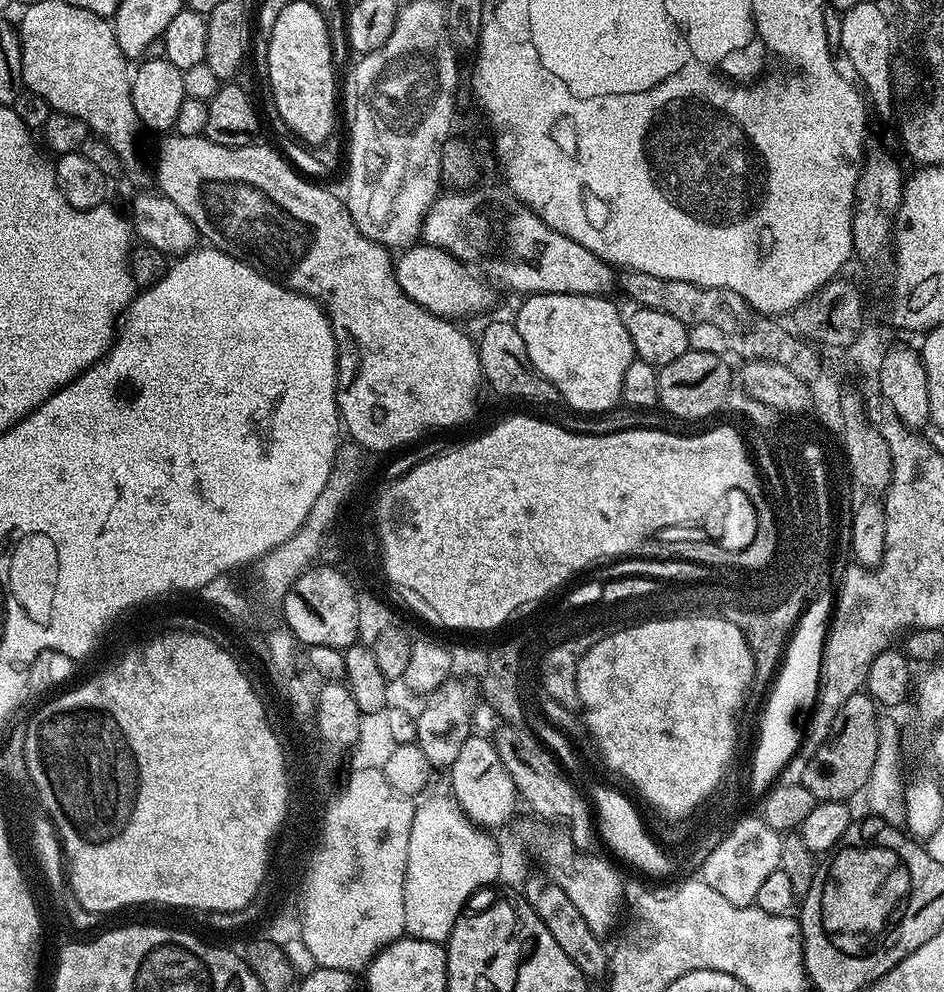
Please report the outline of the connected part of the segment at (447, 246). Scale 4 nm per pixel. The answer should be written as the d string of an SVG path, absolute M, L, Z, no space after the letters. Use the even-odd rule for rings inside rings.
M480 187L448 190L437 195L436 201L428 207L428 213L424 216L423 243L448 252L455 260L459 260L461 264L479 273L485 281L493 285L501 284L502 287L509 288L512 292L524 292L520 294L598 296L607 293L609 291L607 288L611 284L613 287L614 274L612 276L611 267L601 256L594 255L590 250L586 250L586 246L546 226L546 222L542 222L542 218L534 214L534 210L530 210L530 206L523 204L507 187Z

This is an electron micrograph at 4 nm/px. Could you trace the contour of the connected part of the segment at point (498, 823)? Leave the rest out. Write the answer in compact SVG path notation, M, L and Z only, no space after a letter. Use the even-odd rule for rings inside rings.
M473 734L466 738L466 742L462 742L462 750L458 750L458 758L454 758L450 775L453 792L451 795L468 819L481 829L500 829L517 811L515 808L518 795L515 784L488 736Z

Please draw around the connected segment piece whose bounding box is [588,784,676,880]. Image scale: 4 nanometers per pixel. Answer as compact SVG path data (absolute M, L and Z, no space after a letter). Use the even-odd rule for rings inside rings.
M598 784L589 787L588 796L594 811L597 835L602 844L605 843L614 855L628 865L652 878L660 877L658 879L666 880L673 877L670 875L676 868L675 862L662 850L664 848L653 836L647 823L644 824L637 808L624 793L612 786Z

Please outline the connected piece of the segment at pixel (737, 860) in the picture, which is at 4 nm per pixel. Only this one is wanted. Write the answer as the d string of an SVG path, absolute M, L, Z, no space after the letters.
M755 815L747 816L737 819L721 841L703 857L704 865L699 872L710 890L718 890L718 894L722 894L726 902L734 902L734 906L755 905L763 879L779 869L782 858L781 833L766 826L766 822Z

